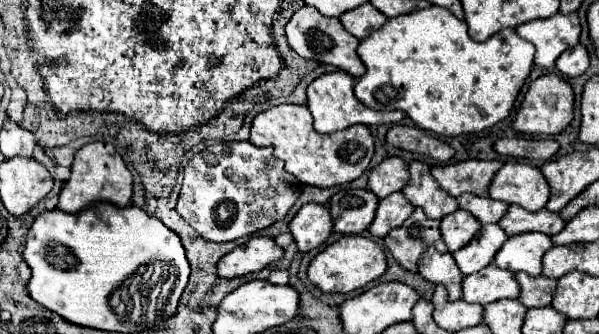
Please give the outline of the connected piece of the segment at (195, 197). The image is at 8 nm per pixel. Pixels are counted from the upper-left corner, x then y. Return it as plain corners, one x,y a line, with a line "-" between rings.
250,141
216,143
188,161
178,197
178,213
202,239
226,243
282,221
300,193
298,181
284,171
272,147
256,147

